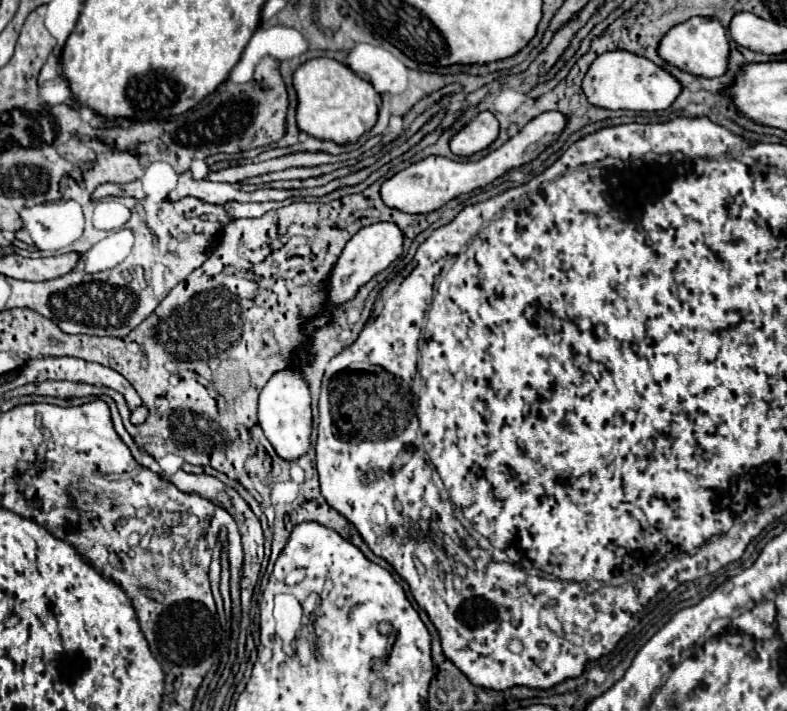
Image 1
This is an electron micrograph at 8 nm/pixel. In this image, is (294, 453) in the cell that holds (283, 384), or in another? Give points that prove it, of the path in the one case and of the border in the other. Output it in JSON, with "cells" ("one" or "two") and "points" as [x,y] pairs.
{"cells":"one","points":[[288,417]]}

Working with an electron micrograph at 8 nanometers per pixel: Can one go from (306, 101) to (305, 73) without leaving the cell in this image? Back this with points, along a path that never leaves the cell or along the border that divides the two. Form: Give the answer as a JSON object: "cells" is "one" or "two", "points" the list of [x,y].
{"cells":"one","points":[[303,87]]}

